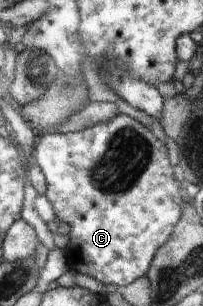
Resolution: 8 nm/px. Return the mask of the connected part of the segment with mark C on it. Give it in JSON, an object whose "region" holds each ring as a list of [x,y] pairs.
{"region":[[[117,113],[113,119],[105,121],[105,123],[97,123],[93,127],[87,127],[81,131],[71,133],[57,133],[43,135],[37,143],[37,147],[33,150],[31,163],[39,165],[43,175],[45,176],[46,191],[45,195],[53,207],[53,213],[59,222],[64,222],[70,227],[67,234],[69,237],[68,244],[62,249],[64,255],[68,258],[71,271],[80,274],[88,275],[93,279],[109,285],[111,283],[118,287],[130,286],[136,279],[146,275],[147,270],[153,265],[153,257],[173,233],[176,223],[183,219],[183,180],[186,172],[183,170],[183,165],[179,162],[179,158],[174,152],[174,146],[168,146],[163,143],[163,139],[159,139],[159,135],[155,135],[155,131],[151,131],[151,127],[147,127],[147,123],[140,123],[131,118],[127,114]]]}

